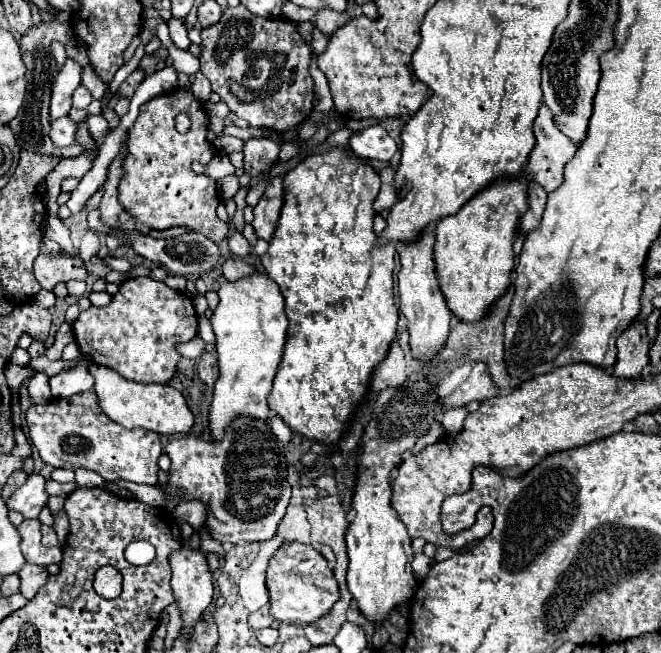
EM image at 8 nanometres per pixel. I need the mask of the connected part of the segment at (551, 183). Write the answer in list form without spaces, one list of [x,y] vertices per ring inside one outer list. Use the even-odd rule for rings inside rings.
[[[546,105],[540,107],[540,113],[534,121],[534,137],[536,145],[530,153],[524,173],[534,183],[542,185],[546,193],[552,193],[562,183],[564,165],[574,157],[576,143],[568,141],[568,137],[556,129],[552,111]]]

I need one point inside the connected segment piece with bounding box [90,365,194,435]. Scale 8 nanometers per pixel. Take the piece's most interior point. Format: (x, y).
(159, 408)

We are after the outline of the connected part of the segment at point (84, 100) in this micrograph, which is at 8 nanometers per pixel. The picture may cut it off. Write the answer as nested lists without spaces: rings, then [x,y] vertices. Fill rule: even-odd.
[[[80,85],[80,87],[74,91],[74,95],[72,95],[72,107],[76,107],[76,109],[88,109],[90,103],[92,103],[90,91],[88,91],[84,85]]]

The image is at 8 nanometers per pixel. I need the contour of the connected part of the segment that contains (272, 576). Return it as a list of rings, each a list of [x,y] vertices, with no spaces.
[[[302,543],[282,545],[272,555],[266,571],[266,581],[272,605],[270,613],[274,619],[284,623],[314,623],[324,617],[340,599],[334,571],[328,567],[328,561],[314,547]]]

